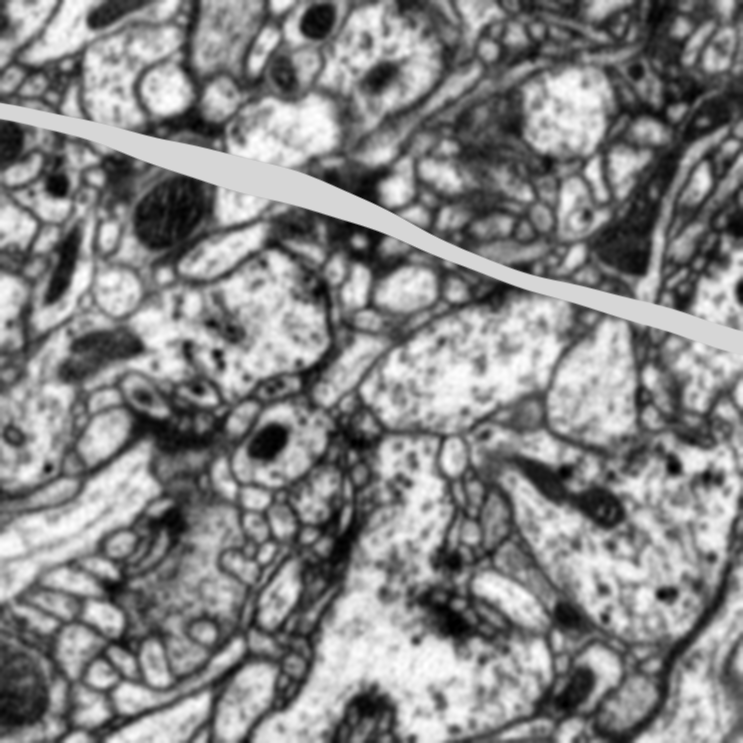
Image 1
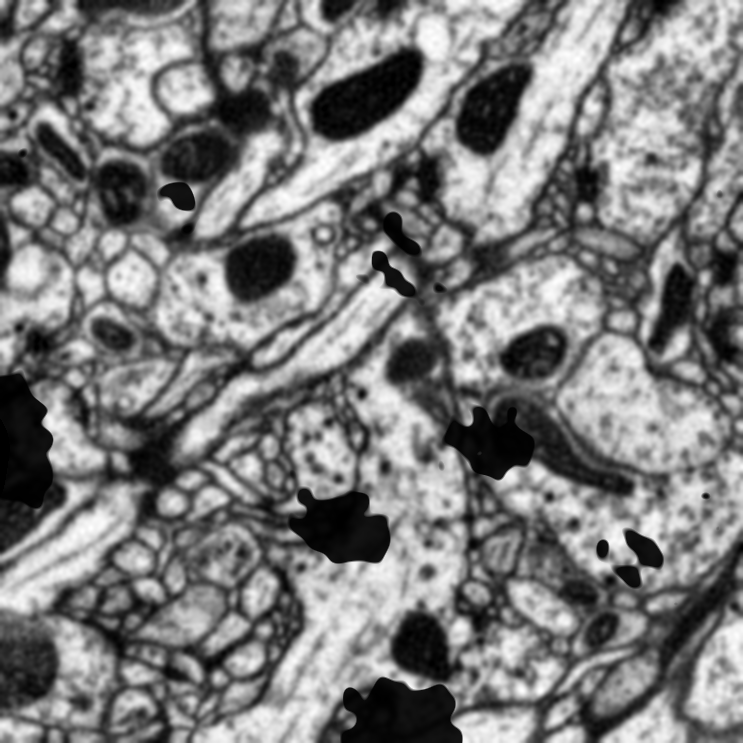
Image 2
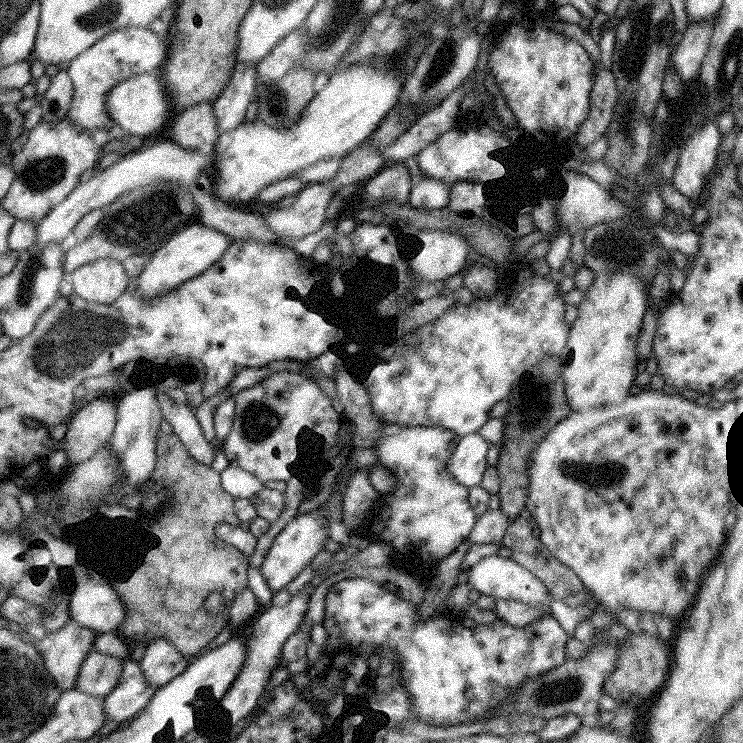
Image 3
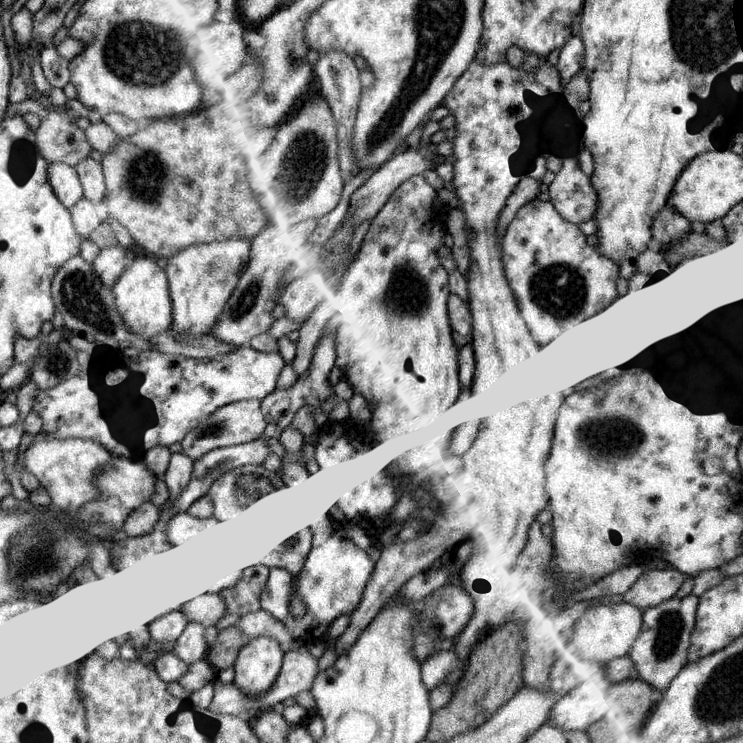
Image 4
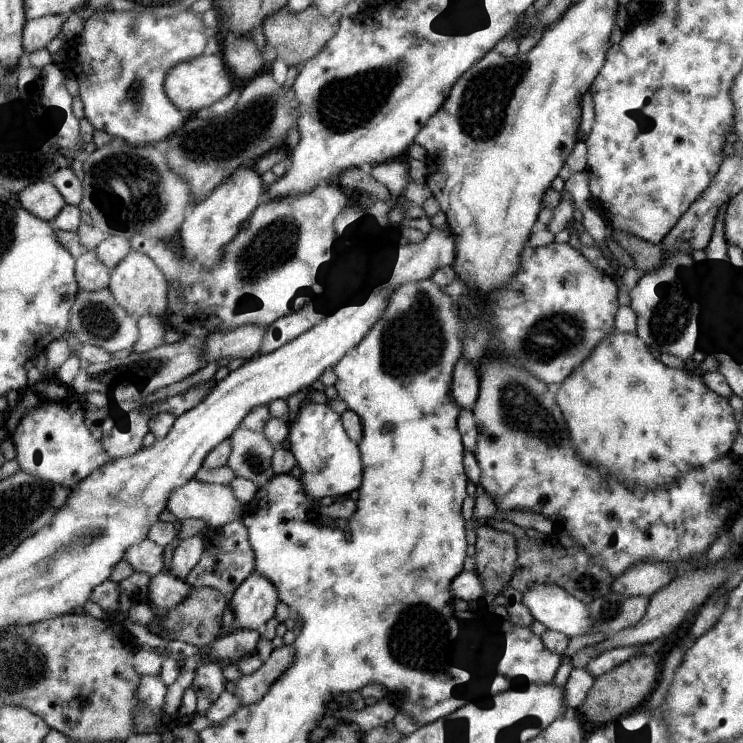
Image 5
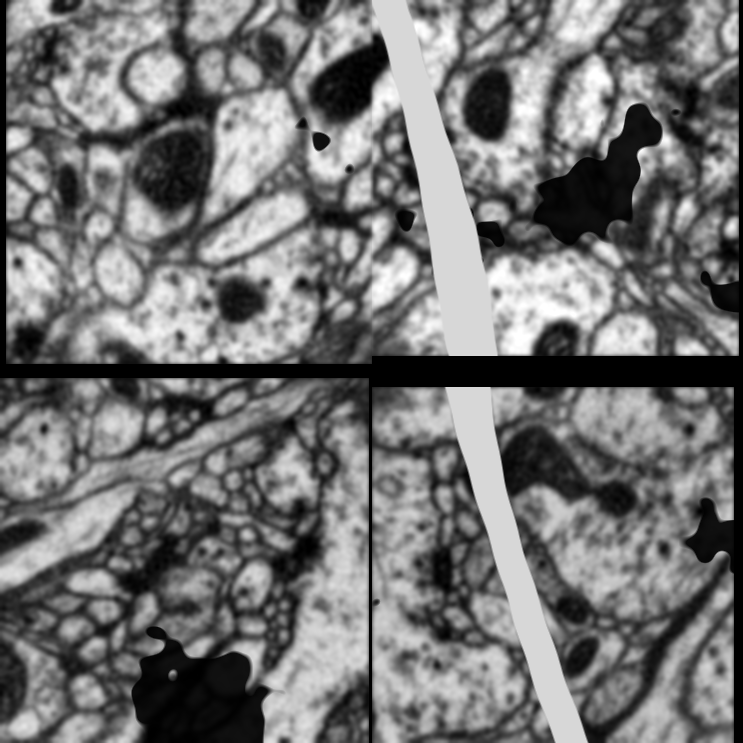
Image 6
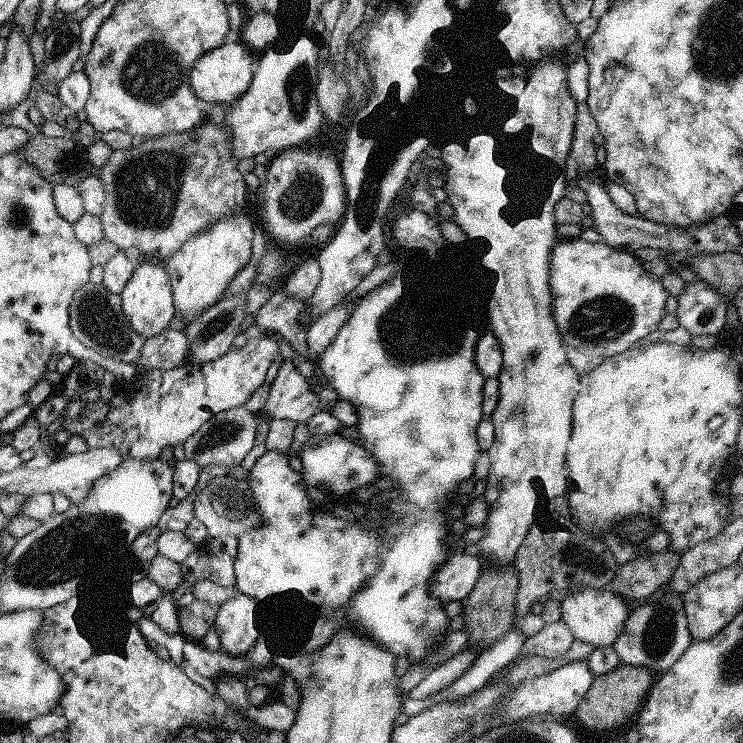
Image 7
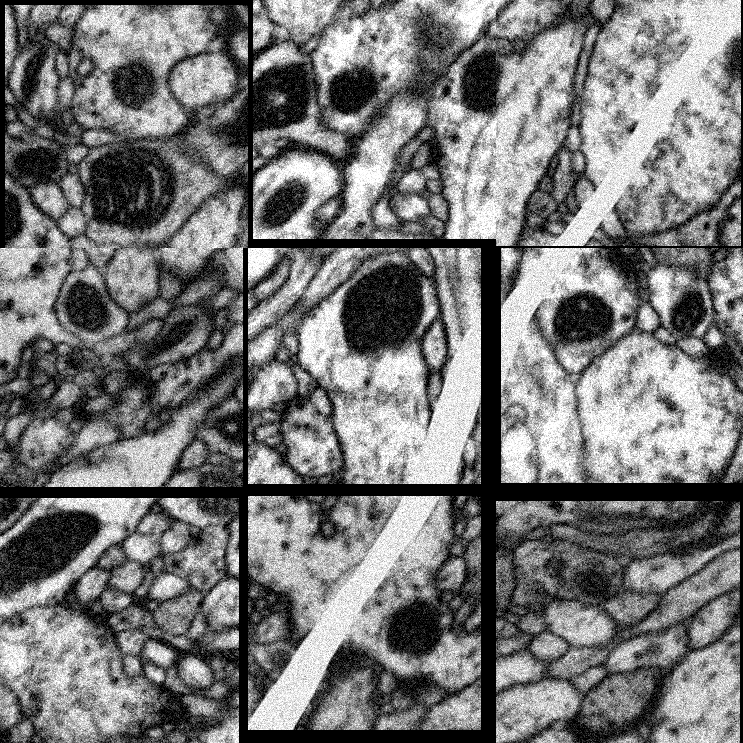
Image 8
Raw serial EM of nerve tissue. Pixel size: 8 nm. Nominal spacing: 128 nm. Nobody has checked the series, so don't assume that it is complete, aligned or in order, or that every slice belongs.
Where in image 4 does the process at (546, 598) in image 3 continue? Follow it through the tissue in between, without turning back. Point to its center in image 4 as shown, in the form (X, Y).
(608, 632)

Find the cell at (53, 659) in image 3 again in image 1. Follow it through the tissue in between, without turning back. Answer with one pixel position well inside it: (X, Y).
(73, 647)

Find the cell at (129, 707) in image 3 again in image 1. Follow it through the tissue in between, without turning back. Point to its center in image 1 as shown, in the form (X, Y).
(130, 698)

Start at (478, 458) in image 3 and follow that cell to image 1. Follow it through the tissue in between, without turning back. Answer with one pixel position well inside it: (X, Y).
(453, 453)

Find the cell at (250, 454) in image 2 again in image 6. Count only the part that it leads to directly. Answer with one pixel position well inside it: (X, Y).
(209, 489)

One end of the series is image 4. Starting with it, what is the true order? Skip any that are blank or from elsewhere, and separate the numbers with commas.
4, 7, 8, 5, 2, 6, 1, 3

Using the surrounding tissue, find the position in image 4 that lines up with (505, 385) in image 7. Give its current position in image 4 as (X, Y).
(473, 367)

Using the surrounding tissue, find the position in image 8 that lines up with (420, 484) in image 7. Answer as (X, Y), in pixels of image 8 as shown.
(382, 473)

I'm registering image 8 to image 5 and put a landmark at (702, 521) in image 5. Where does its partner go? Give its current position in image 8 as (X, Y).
(708, 532)

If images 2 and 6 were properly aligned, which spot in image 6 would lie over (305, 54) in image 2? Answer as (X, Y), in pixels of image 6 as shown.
(290, 27)

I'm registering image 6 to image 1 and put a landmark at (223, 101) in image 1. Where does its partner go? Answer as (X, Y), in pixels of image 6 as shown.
(205, 92)

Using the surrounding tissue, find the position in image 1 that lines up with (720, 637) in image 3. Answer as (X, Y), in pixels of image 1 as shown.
(712, 668)

